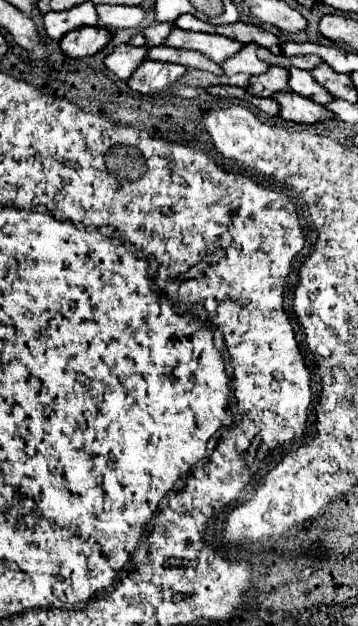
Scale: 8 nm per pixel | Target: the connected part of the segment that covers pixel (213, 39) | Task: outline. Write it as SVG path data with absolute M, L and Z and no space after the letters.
M173 27L173 31L163 41L163 45L199 51L199 53L207 55L215 63L221 63L221 61L229 59L233 53L237 53L243 47L243 43L239 43L235 39L227 39L223 35L193 33L193 31L183 31L179 27Z

